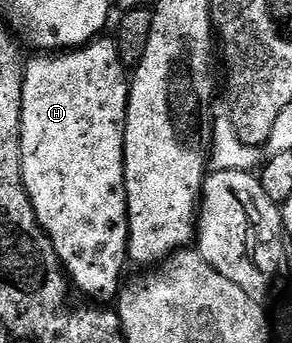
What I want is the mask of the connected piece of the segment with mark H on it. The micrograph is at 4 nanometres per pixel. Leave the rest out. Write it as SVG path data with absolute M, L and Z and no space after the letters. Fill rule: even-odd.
M96 37L82 47L67 49L62 53L39 53L36 59L28 58L23 68L23 104L21 105L21 157L23 158L23 184L27 195L31 198L37 221L42 225L43 232L51 238L53 249L63 262L63 269L67 272L70 282L77 283L93 298L90 299L93 301L114 300L118 296L121 280L124 278L123 266L128 266L129 263L127 190L123 184L123 137L127 133L127 102L131 96L131 84L128 68L119 58L116 40L103 38Z

